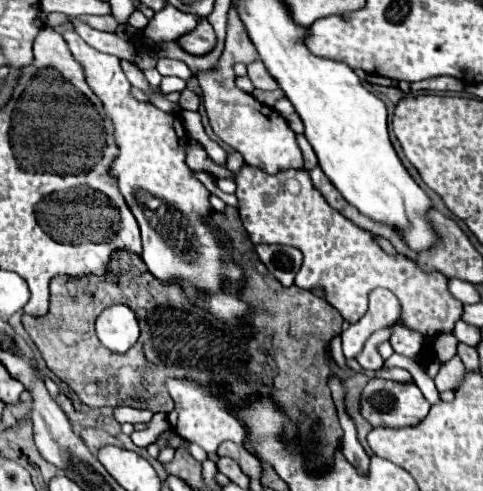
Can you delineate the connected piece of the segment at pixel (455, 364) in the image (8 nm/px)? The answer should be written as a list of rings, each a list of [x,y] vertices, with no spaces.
[[[454,356],[452,360],[444,362],[440,372],[438,372],[438,392],[446,392],[446,390],[456,390],[458,384],[464,380],[466,376],[466,366],[462,366],[460,358]]]

